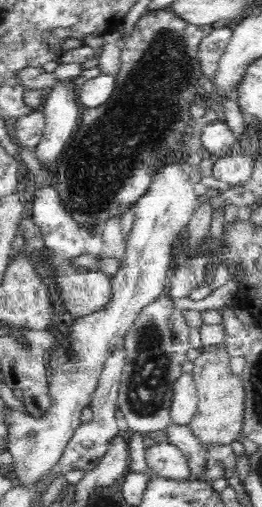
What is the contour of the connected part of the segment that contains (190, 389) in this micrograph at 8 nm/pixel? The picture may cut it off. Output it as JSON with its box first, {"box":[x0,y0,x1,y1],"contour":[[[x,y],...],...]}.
{"box":[170,372,197,425],"contour":[[[183,372],[173,384],[170,418],[180,425],[188,425],[190,417],[196,413],[197,404],[197,388],[193,375]]]}

